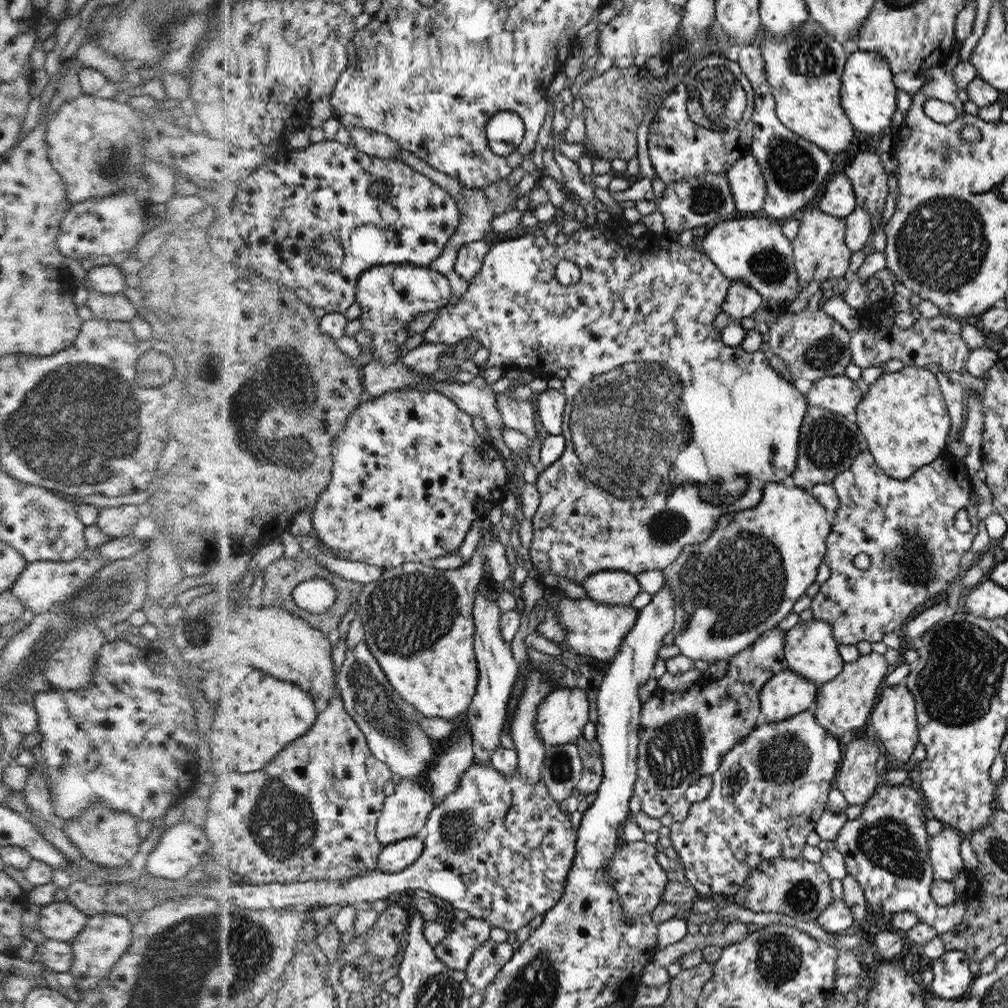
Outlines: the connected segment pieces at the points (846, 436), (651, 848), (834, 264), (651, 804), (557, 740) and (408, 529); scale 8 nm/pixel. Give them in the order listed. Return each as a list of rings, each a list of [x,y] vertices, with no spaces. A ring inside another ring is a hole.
[[[807,406],[804,422],[800,426],[796,470],[792,474],[794,484],[802,488],[812,488],[818,484],[832,484],[834,478],[850,468],[857,454],[859,428],[847,417],[830,412],[822,407]]]
[[[626,841],[623,846],[617,847],[613,858],[609,860],[610,874],[609,881],[616,888],[621,905],[625,910],[628,924],[632,923],[636,917],[647,912],[652,912],[660,902],[664,892],[668,877],[662,867],[656,861],[656,851],[658,845],[650,844],[646,841]]]
[[[818,206],[798,215],[800,228],[791,241],[794,246],[795,266],[799,270],[800,284],[808,284],[812,280],[829,281],[833,278],[844,277],[850,268],[850,249],[845,242],[845,218],[834,217],[820,211]]]
[[[771,628],[760,635],[750,647],[734,655],[729,660],[726,675],[719,680],[709,682],[698,680],[684,692],[664,690],[642,704],[642,720],[639,727],[639,754],[637,759],[638,778],[634,794],[640,798],[640,811],[654,819],[668,814],[670,807],[682,796],[696,779],[702,775],[711,775],[719,770],[723,759],[732,748],[755,731],[761,723],[760,692],[766,681],[774,674],[790,667],[786,659],[786,632],[780,628]]]
[[[580,688],[557,689],[542,700],[535,725],[546,747],[576,743],[588,724],[588,698]]]
[[[417,388],[398,389],[387,392],[384,396],[373,398],[371,401],[361,405],[350,415],[348,426],[341,432],[333,442],[333,455],[335,456],[335,467],[333,468],[333,482],[326,492],[319,496],[316,506],[312,509],[313,534],[319,537],[331,550],[339,552],[344,559],[356,560],[373,564],[378,568],[398,568],[410,562],[428,563],[430,560],[438,560],[458,551],[464,546],[468,538],[468,529],[472,522],[482,517],[495,506],[502,504],[510,483],[510,476],[506,474],[504,462],[506,455],[503,450],[490,440],[482,440],[473,427],[473,416],[470,416],[460,405],[437,390],[427,391]]]

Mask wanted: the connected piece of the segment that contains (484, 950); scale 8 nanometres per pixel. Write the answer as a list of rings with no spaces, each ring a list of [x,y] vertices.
[[[488,939],[472,951],[465,970],[468,982],[478,989],[490,986],[498,976],[498,971],[502,971],[514,955],[512,945],[507,941],[498,943]]]

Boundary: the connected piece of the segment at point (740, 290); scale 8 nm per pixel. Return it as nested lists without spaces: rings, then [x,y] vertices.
[[[740,280],[733,281],[727,293],[728,300],[723,300],[722,310],[734,323],[754,315],[762,304],[760,293]]]

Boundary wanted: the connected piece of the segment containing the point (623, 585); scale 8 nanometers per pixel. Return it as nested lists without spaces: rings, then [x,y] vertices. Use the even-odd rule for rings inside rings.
[[[603,570],[587,576],[581,584],[587,596],[600,604],[630,604],[641,591],[635,575],[620,570]]]

